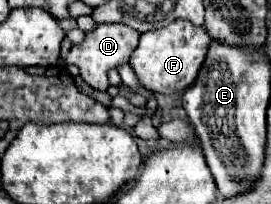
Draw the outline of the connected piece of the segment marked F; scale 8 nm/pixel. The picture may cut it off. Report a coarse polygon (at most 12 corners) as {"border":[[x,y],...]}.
{"border":[[178,19],[142,33],[130,65],[146,89],[182,93],[212,39]]}

